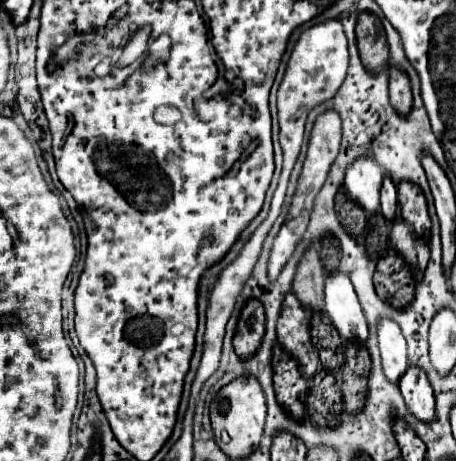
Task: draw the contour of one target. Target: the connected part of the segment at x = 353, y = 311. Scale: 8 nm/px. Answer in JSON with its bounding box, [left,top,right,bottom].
[325,272,369,344]

